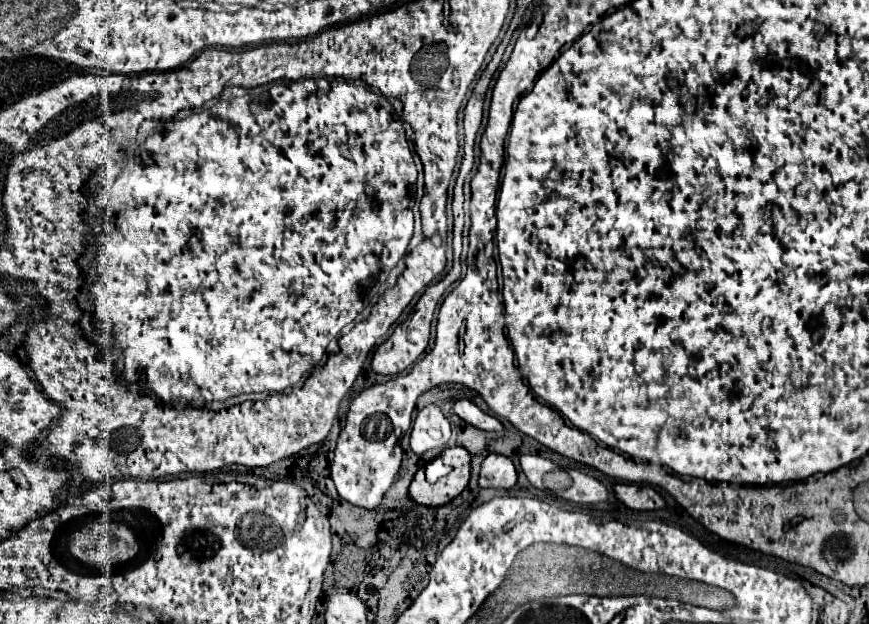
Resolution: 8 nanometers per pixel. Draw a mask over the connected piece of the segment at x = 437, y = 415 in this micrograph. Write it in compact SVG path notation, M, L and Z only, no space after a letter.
M427 405L417 413L411 429L413 453L421 455L429 449L441 447L449 441L449 437L451 437L451 425L437 405Z

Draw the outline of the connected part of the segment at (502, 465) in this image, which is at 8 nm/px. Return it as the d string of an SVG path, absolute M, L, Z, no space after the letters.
M487 455L481 465L481 487L495 487L495 489L511 489L517 483L517 471L509 457L505 455Z

